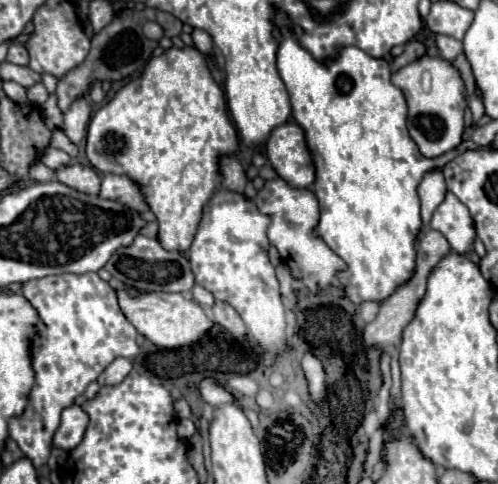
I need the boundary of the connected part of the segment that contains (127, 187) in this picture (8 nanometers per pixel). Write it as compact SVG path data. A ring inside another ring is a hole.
M104 175L98 197L120 201L124 207L128 207L128 209L132 209L140 215L150 211L142 193L140 193L140 189L126 175Z

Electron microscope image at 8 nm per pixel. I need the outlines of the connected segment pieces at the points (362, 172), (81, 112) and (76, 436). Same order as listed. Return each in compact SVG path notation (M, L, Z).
M276 5L276 13L274 13L274 25L280 27L282 31L282 41L280 41L280 47L278 47L278 53L276 53L276 67L278 67L278 73L282 77L282 81L286 83L286 89L290 93L290 103L292 103L292 117L294 121L304 129L304 135L306 135L306 143L308 143L308 149L310 149L310 155L312 155L312 161L314 161L314 167L316 167L316 181L314 181L314 193L320 201L320 219L318 219L318 225L314 227L314 235L324 239L324 243L340 257L344 259L346 263L346 269L338 275L340 281L346 285L346 295L354 301L354 303L362 303L362 301L380 301L380 299L386 299L390 293L394 293L394 285L398 285L398 281L406 281L406 277L410 277L410 269L414 269L414 239L422 227L422 221L420 221L420 199L418 199L418 185L424 177L424 173L428 173L432 167L438 167L442 163L448 163L450 159L458 157L462 151L466 149L478 149L478 145L472 141L472 139L464 139L456 149L436 157L436 159L428 159L428 157L422 157L418 145L410 139L408 135L408 129L406 129L406 99L402 95L402 91L392 85L390 77L392 77L392 71L390 71L390 65L386 59L376 59L368 53L364 53L362 49L358 47L342 47L338 51L336 57L332 57L330 61L316 61L302 45L300 41L292 35L292 19L288 17L288 13L284 9L280 9Z
M76 97L70 109L64 113L64 127L62 131L78 143L86 135L86 125L90 121L90 105L86 97Z
M78 405L64 409L60 427L56 429L56 433L52 437L52 447L64 449L64 451L74 449L84 437L86 425L88 425L88 417L86 417L86 413L82 413L82 409Z

